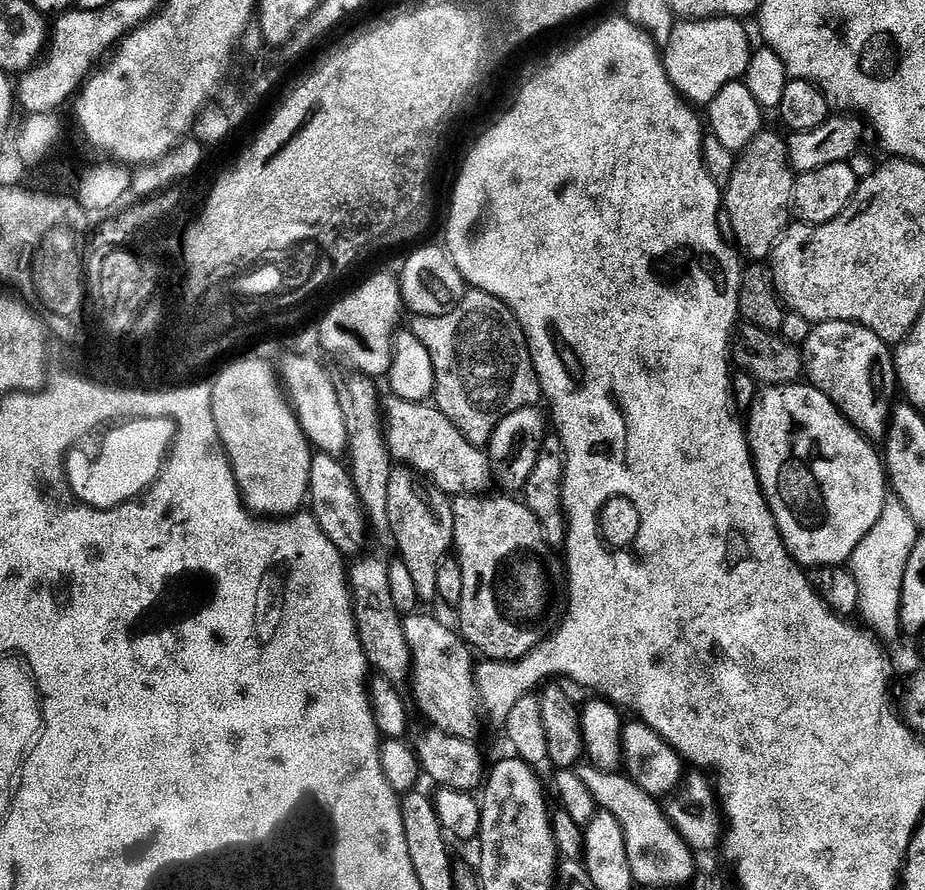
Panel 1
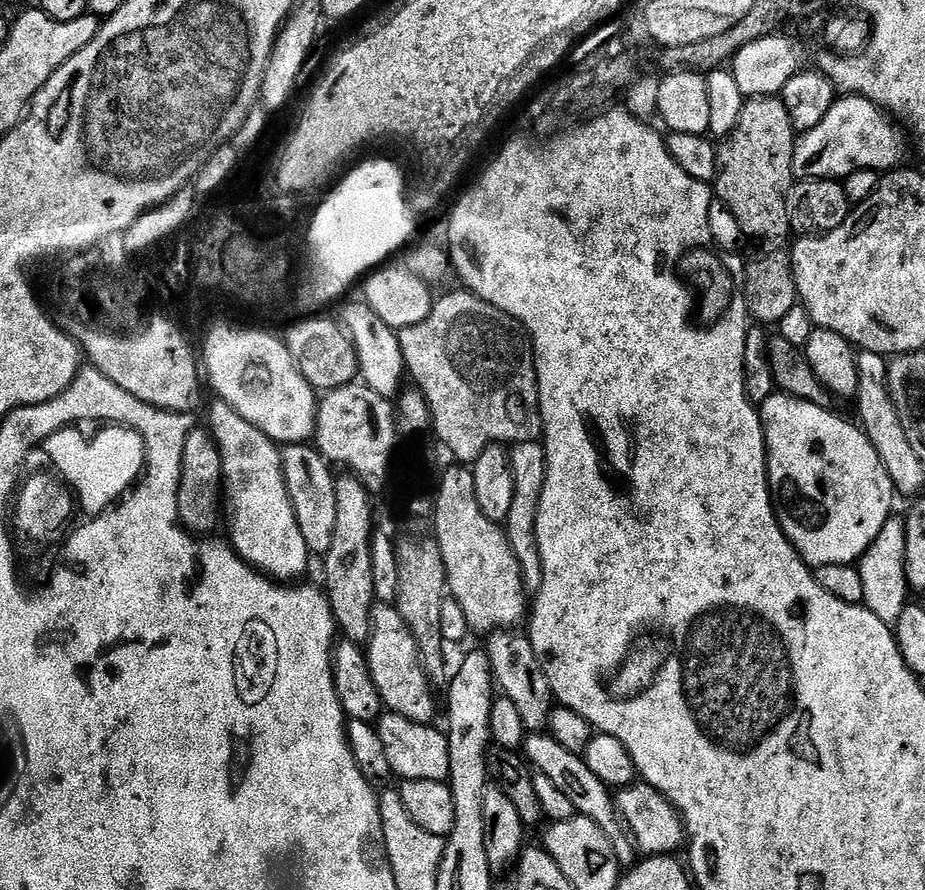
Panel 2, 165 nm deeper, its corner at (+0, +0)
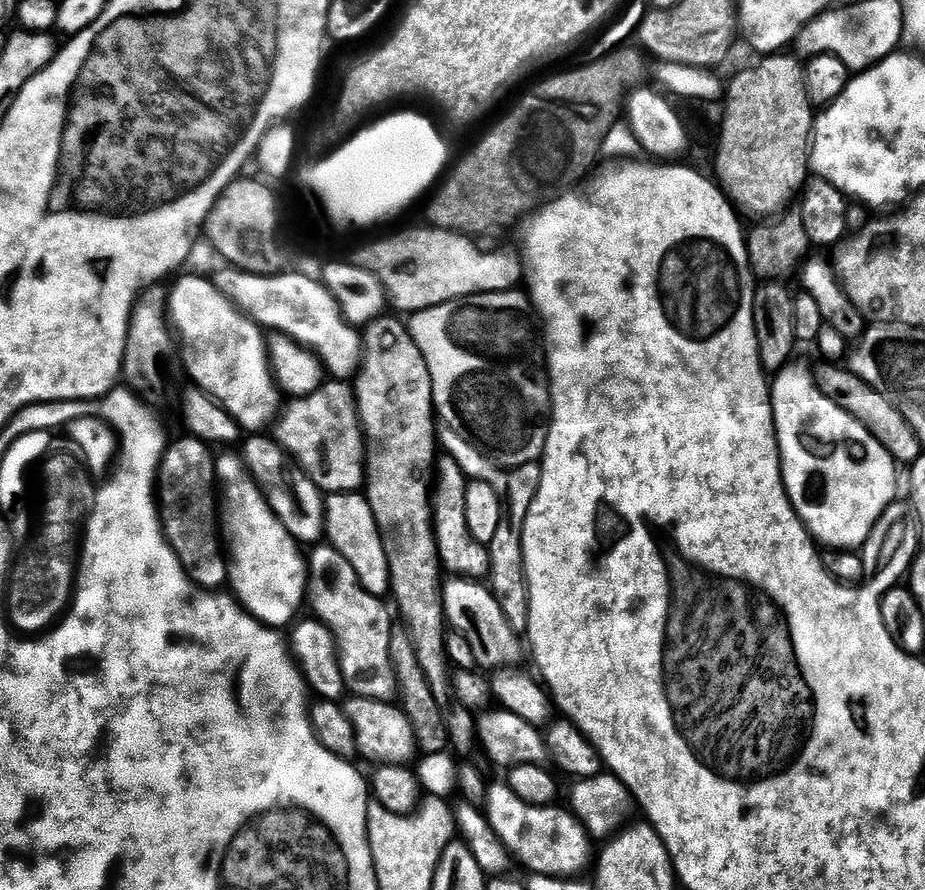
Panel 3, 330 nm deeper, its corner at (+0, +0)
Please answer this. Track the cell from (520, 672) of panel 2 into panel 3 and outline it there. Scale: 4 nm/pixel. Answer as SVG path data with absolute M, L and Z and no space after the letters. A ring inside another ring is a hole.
M452 578L443 585L444 615L447 623L455 631L460 632L470 642L474 649L474 658L481 669L512 670L520 660L520 655L525 655L526 648L521 637L506 622L506 614L502 614L502 606L496 601L491 587L482 585L472 578Z

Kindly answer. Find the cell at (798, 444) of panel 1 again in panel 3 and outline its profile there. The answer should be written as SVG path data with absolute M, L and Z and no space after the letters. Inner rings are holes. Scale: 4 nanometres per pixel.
M789 366L775 373L770 384L772 413L776 423L776 437L780 447L780 473L784 476L784 489L788 492L800 521L812 534L812 539L832 550L860 550L868 535L882 518L885 510L897 499L896 460L846 410L834 406L822 390L818 390L815 375L804 368Z

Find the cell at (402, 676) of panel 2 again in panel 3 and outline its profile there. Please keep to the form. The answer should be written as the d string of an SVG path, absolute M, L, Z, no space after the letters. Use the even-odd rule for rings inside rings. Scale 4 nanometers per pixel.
M316 546L311 549L308 566L308 586L306 600L314 611L315 619L323 620L328 629L332 631L332 637L336 640L336 647L340 654L340 669L344 675L347 691L353 697L364 696L368 700L391 701L397 695L396 671L392 668L392 655L390 654L391 631L394 627L392 616L388 613L385 601L381 597L370 594L362 585L358 574L354 574L354 566L338 554L331 546Z

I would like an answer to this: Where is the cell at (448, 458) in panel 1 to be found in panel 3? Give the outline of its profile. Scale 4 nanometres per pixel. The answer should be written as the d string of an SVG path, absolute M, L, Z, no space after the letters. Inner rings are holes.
M325 382L318 391L293 399L291 403L275 421L275 442L291 459L293 456L304 467L308 475L305 477L321 493L357 491L364 482L366 441L360 416L356 413L353 385L348 382Z

